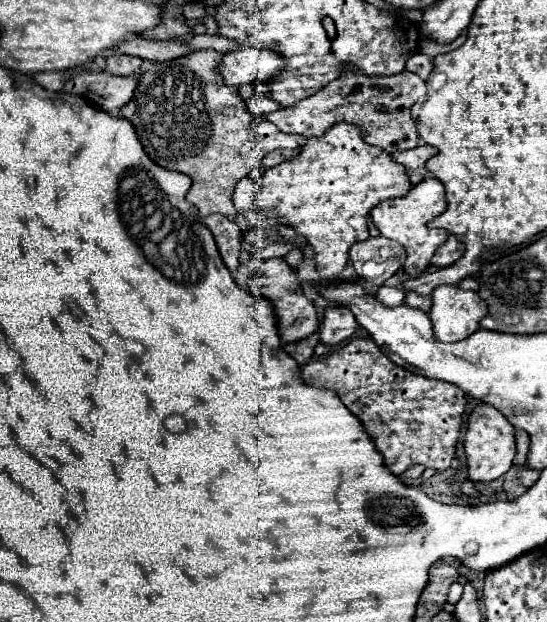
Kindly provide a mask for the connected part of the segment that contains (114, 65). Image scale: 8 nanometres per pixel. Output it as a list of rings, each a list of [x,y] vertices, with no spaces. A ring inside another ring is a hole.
[[[111,54],[107,58],[107,72],[117,74],[117,76],[127,76],[133,74],[143,66],[143,60],[137,56],[125,56],[125,54]]]

